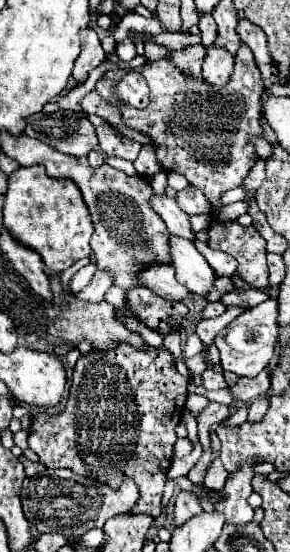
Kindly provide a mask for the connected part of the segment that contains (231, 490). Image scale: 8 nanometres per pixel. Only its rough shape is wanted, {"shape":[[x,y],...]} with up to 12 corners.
{"shape":[[243,461],[219,489],[215,509],[229,525],[253,519],[247,497],[253,491],[253,467]]}

